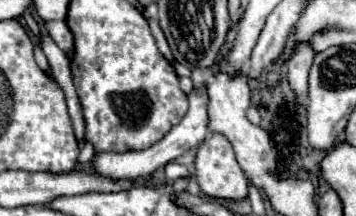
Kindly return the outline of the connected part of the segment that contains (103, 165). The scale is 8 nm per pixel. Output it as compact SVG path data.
M192 91L188 113L184 115L184 119L164 139L160 139L158 143L154 143L152 147L142 149L142 151L126 151L126 153L98 151L94 155L94 159L92 159L94 173L100 175L100 177L106 177L106 179L112 179L112 181L124 181L124 179L138 181L138 179L148 179L156 169L160 169L166 163L174 161L176 157L180 157L188 149L198 147L206 139L206 135L208 135L208 127L206 127L206 121L208 121L206 103L208 103L208 99L206 99L206 93L204 91Z

